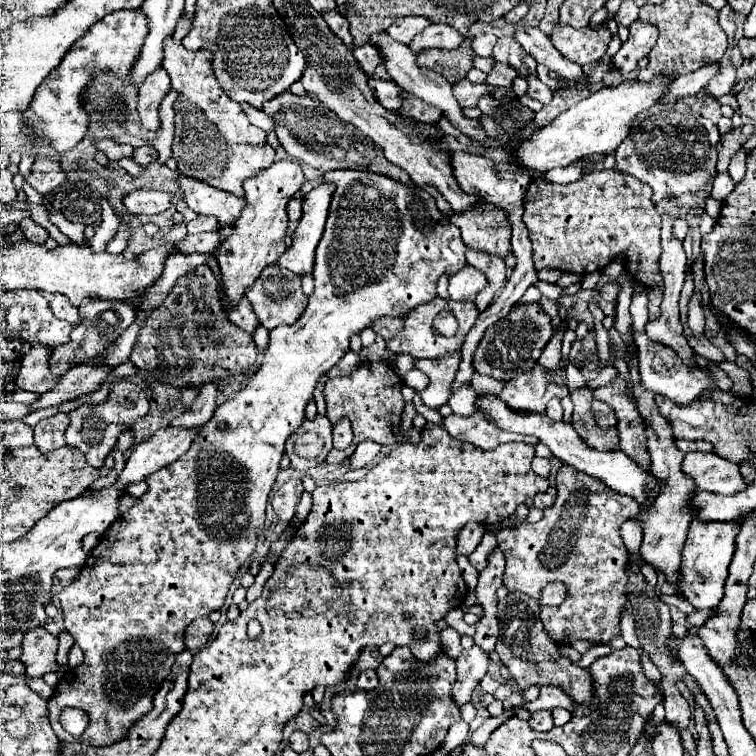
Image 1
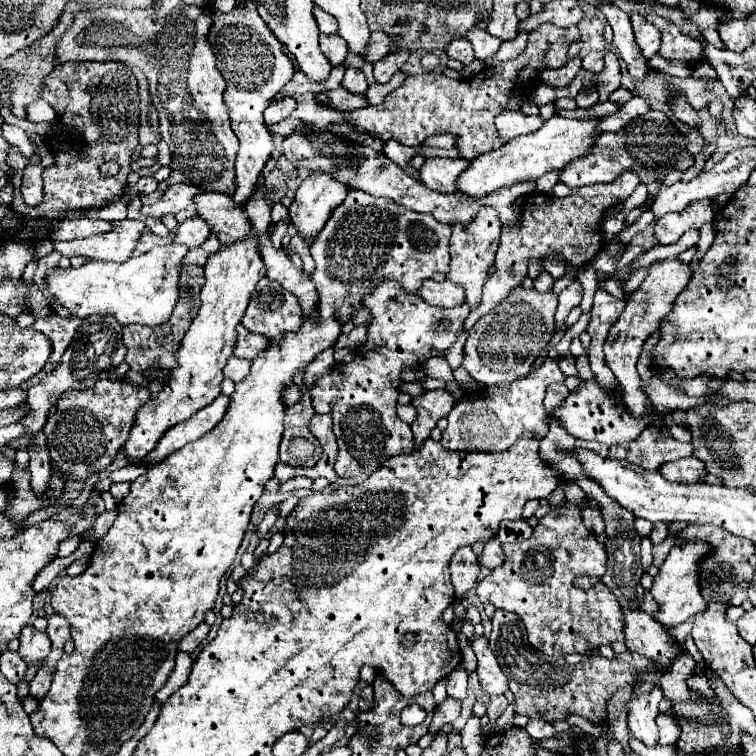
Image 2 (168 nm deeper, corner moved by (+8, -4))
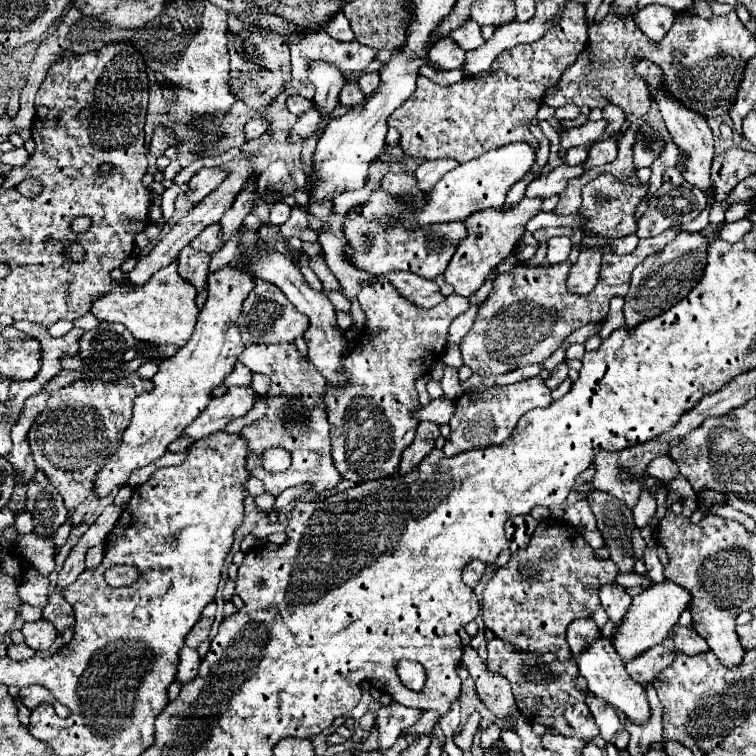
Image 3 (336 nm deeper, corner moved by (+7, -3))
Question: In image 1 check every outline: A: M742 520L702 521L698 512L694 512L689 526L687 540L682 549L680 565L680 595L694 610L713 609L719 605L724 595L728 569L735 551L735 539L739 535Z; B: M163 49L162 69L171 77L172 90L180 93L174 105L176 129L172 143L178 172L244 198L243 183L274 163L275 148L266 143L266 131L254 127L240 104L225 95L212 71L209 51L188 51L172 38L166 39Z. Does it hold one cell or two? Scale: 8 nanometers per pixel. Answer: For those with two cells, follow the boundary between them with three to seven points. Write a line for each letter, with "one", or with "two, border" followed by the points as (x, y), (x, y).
A: one
B: one

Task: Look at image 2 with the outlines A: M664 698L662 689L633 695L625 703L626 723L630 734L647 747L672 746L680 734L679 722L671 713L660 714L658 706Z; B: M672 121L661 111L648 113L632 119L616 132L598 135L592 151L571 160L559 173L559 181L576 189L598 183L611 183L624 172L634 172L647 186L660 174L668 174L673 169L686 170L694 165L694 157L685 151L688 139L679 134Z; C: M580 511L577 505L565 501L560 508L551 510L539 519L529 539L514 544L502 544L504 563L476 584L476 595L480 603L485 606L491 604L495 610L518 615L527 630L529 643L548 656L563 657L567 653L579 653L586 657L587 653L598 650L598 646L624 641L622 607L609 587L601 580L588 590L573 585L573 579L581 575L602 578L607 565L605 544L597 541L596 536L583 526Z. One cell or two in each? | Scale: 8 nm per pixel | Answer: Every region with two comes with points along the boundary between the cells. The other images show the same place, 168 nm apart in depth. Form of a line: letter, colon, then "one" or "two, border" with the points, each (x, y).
A: two, border (659, 714), (654, 720), (657, 730), (657, 744)
B: one
C: one

